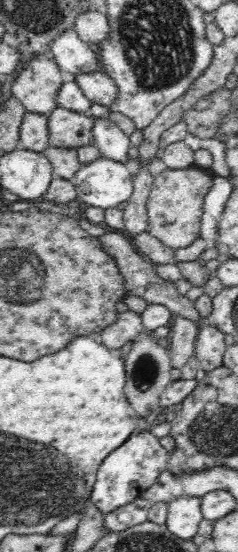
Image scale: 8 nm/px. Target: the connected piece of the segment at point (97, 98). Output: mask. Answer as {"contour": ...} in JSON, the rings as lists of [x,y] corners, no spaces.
{"contour":[[[103,71],[93,72],[93,74],[79,74],[72,80],[77,82],[85,96],[92,104],[111,106],[118,97],[118,88],[115,81]]]}

